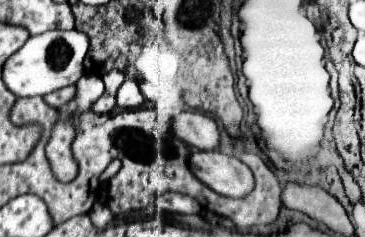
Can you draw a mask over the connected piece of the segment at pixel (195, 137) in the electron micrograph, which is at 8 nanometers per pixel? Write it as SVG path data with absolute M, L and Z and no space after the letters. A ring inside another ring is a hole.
M183 112L179 114L171 130L177 138L187 142L189 146L197 150L219 150L221 138L219 138L219 128L213 118L209 118L203 112Z

